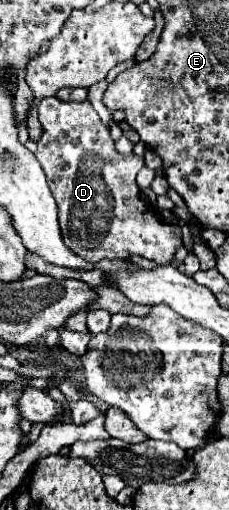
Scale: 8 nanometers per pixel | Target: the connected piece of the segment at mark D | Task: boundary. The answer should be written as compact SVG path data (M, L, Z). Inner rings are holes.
M55 96L43 98L39 102L39 122L43 126L43 136L37 142L35 156L43 166L47 174L47 184L53 192L53 198L57 200L59 224L65 244L87 260L129 258L129 254L139 254L153 262L171 262L173 254L183 246L183 240L181 234L175 234L173 228L161 222L155 210L139 198L135 176L141 166L145 166L145 160L141 156L125 156L115 150L109 128L101 124L91 102L63 102Z

